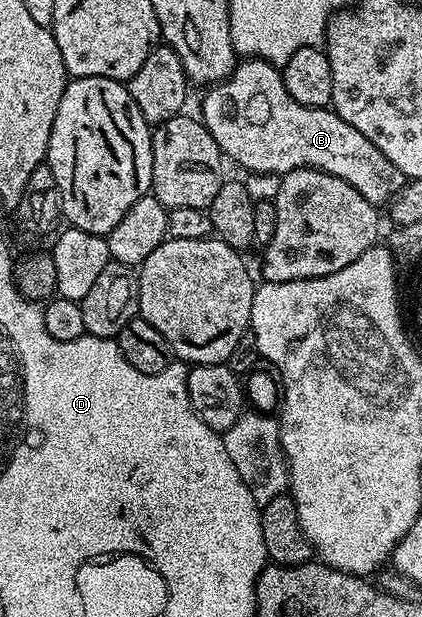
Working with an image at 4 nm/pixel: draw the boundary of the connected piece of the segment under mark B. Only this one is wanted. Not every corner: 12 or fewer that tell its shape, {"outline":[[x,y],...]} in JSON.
{"outline":[[244,59],[204,126],[248,173],[345,180],[377,207],[406,178],[331,108]]}

